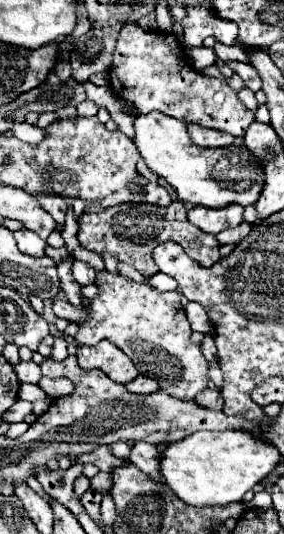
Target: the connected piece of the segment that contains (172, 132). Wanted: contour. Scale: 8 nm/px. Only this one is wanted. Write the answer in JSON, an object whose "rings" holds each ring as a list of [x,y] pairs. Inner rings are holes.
{"rings":[[[147,113],[135,117],[135,145],[145,163],[177,191],[179,201],[203,205],[209,209],[223,209],[227,205],[257,203],[265,185],[263,167],[245,145],[229,145],[225,149],[201,149],[189,135],[187,125],[165,117],[161,113]]]}

